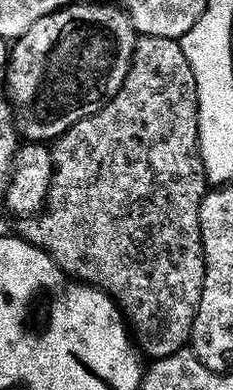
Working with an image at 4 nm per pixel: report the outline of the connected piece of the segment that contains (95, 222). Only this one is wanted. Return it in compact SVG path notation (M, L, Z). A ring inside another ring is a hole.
M139 37L132 52L132 64L128 68L128 76L124 76L124 84L120 84L116 96L109 98L95 114L81 118L76 124L69 126L60 137L53 139L50 155L54 171L48 188L46 205L37 216L17 219L17 237L45 250L50 259L65 272L67 278L75 282L85 282L87 286L94 286L104 291L122 311L122 317L126 320L135 347L147 359L172 356L177 350L183 349L190 341L190 329L198 311L206 275L200 232L200 204L206 195L208 183L198 147L198 85L196 76L192 72L192 64L182 51L181 41L177 38Z

